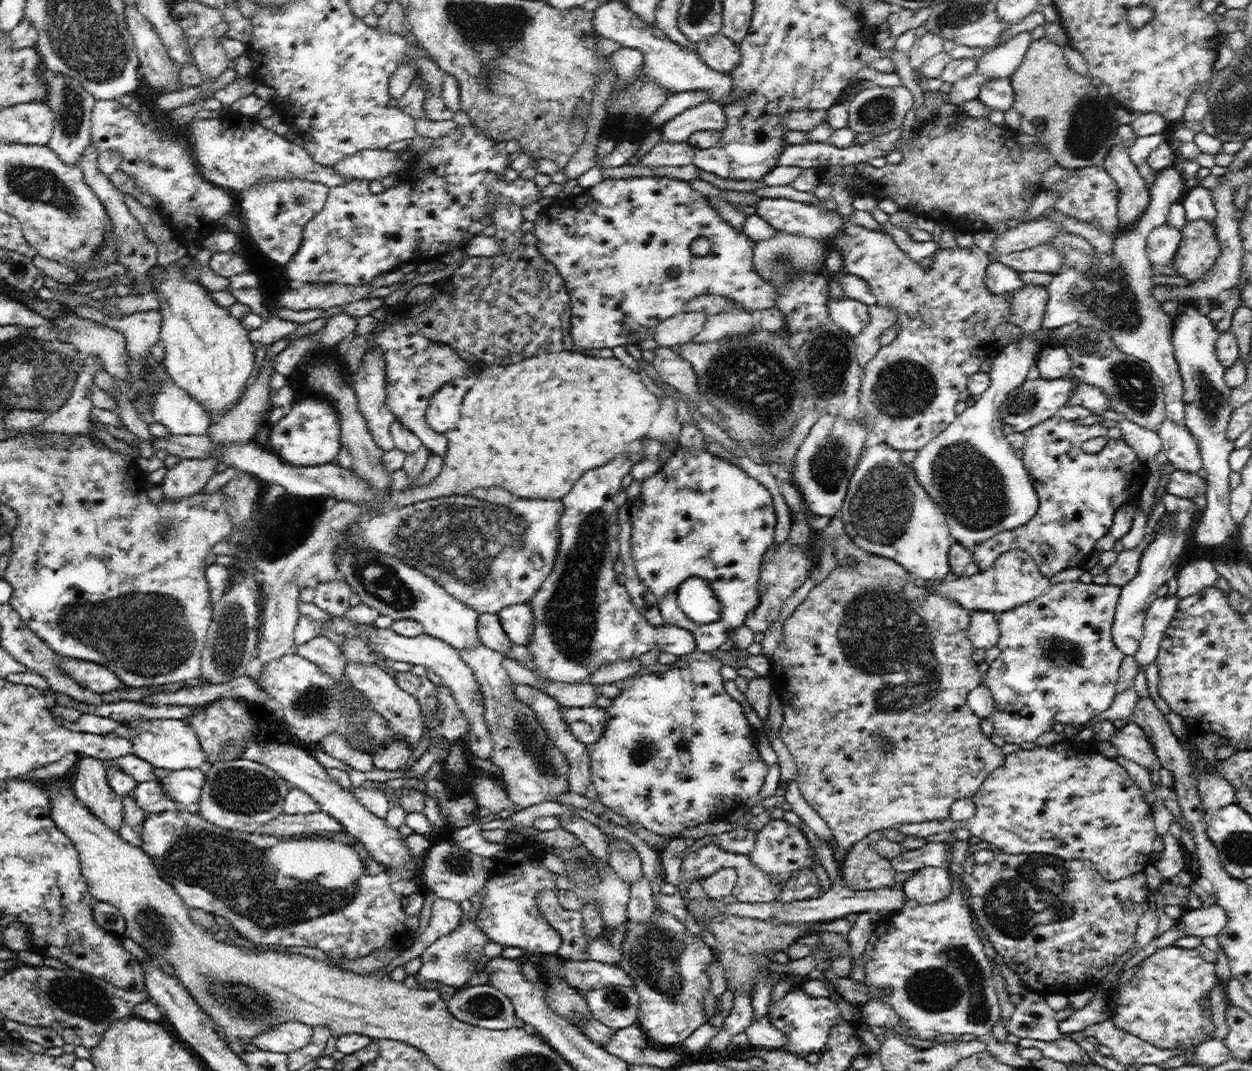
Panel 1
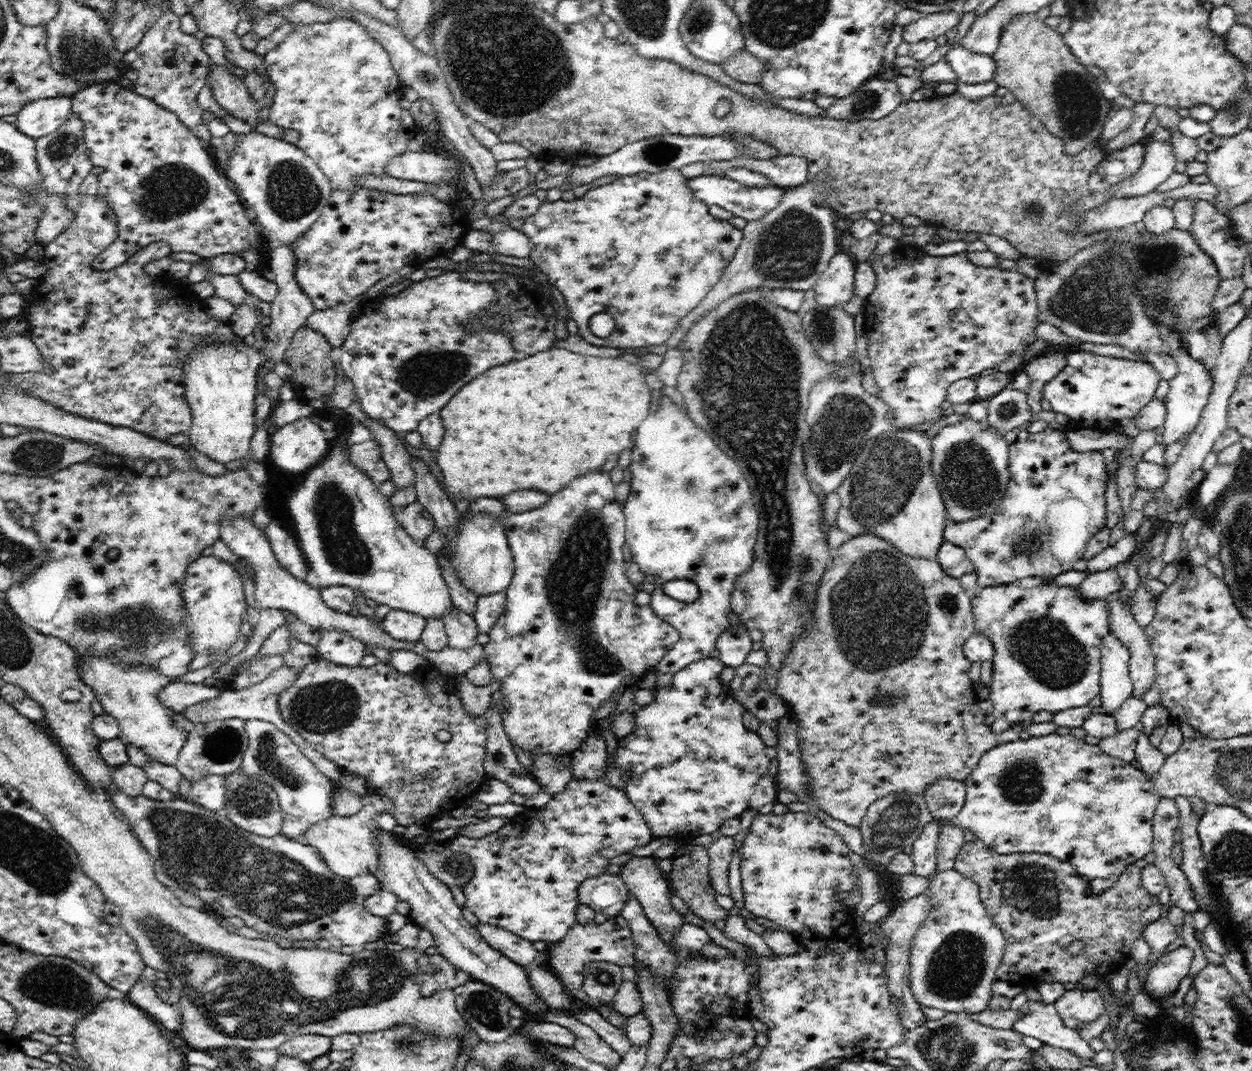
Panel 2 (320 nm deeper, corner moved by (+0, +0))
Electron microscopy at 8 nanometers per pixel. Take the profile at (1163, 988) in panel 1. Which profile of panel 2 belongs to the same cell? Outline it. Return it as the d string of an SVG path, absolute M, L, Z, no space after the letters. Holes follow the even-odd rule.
M1186 945L1160 956L1149 970L1144 985L1145 994L1150 996L1156 1004L1168 996L1174 996L1180 982L1188 976L1193 958L1194 951Z

